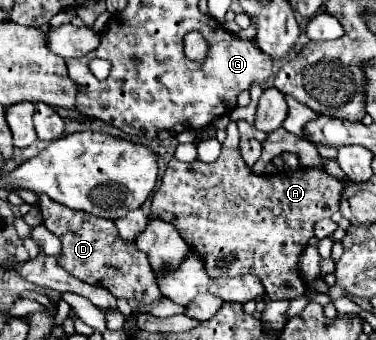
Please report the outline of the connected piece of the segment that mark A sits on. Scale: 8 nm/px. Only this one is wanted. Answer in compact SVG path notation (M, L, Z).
M230 121L226 127L226 141L222 147L222 155L218 161L206 165L202 161L182 163L172 159L166 167L166 173L162 177L162 185L152 197L150 205L150 217L162 219L172 223L182 239L190 245L194 253L198 253L204 259L206 273L216 277L236 277L246 273L256 273L268 293L268 299L280 301L280 299L294 299L300 297L306 287L298 271L298 257L308 245L308 241L314 237L314 225L320 219L332 217L332 211L338 211L340 199L342 199L342 183L320 171L320 169L296 169L296 171L282 171L282 173L268 173L268 175L256 175L250 171L250 167L244 163L242 157L236 157L232 149L238 149L238 129L236 123Z

